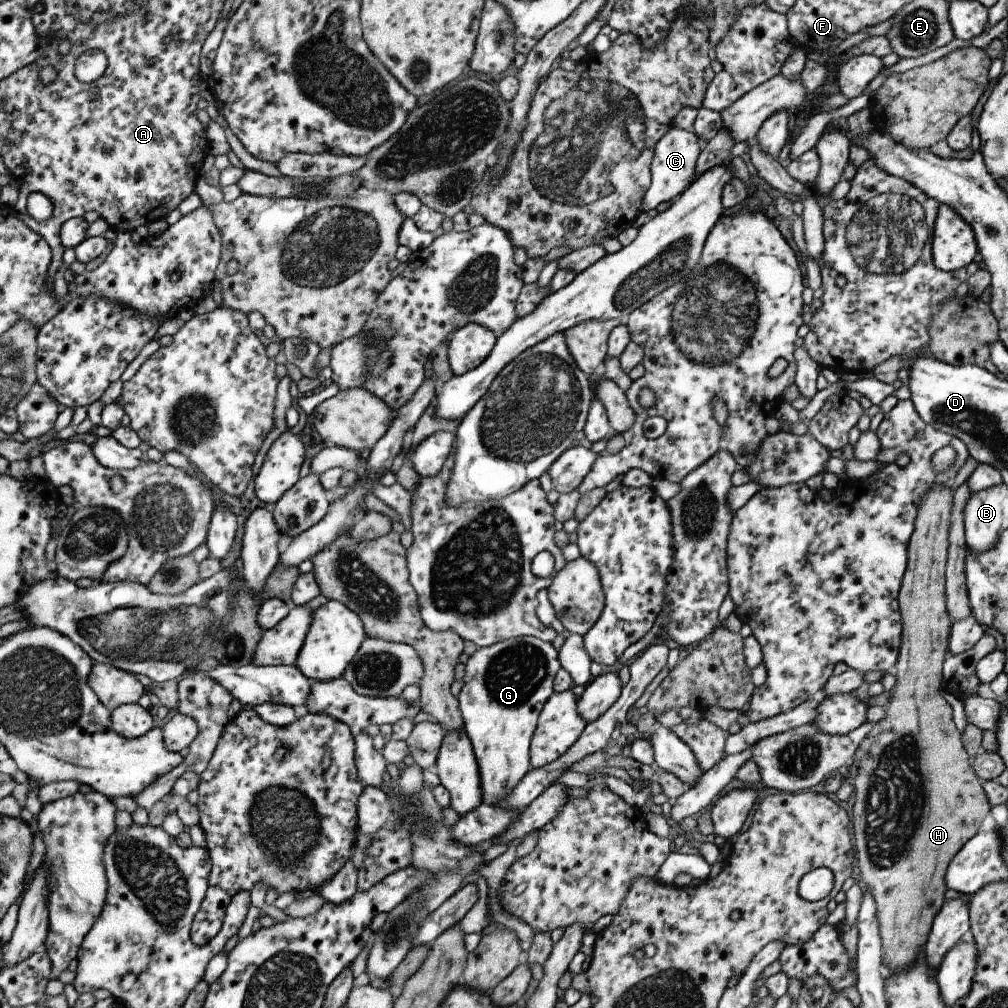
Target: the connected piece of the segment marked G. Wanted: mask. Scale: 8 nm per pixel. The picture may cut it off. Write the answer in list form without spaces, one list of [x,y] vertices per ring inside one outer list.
[[[513,637],[478,648],[465,670],[464,686],[457,697],[463,730],[480,766],[482,803],[494,805],[531,770],[531,740],[544,704],[554,694],[554,678],[561,670],[559,652],[536,637]]]

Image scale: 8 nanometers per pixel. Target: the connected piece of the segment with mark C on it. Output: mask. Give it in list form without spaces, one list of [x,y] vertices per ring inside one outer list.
[[[670,126],[670,130],[658,140],[651,163],[651,186],[644,196],[641,210],[648,212],[656,209],[662,202],[670,202],[672,198],[682,195],[692,184],[696,174],[696,164],[703,148],[701,141],[692,131]]]

